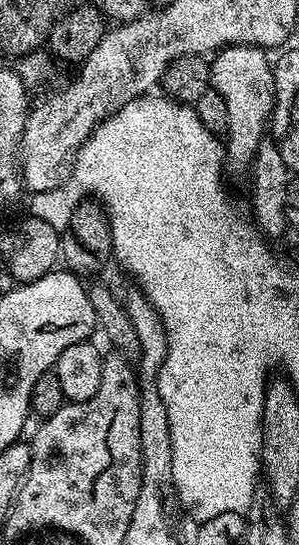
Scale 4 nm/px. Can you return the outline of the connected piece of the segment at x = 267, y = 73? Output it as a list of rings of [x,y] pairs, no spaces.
[[[236,43],[233,47],[223,47],[212,56],[213,63],[208,64],[209,82],[212,90],[227,101],[227,121],[229,129],[227,132],[227,163],[230,168],[241,171],[250,166],[257,158],[257,151],[261,148],[263,140],[267,135],[270,124],[270,115],[274,109],[273,99],[273,66],[271,59],[265,55],[266,52],[259,47],[249,47],[246,43]]]

